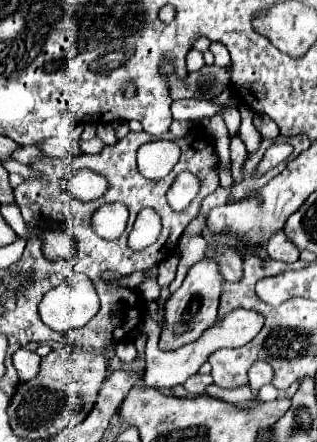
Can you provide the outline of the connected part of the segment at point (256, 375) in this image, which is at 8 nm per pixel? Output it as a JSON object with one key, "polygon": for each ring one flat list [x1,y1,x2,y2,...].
{"polygon":[[257,361,249,369,248,376,249,386,252,393,255,394,255,400,261,402,261,400,257,398,257,392,259,392,259,389,263,385,271,383,273,378,273,368,266,362]]}

